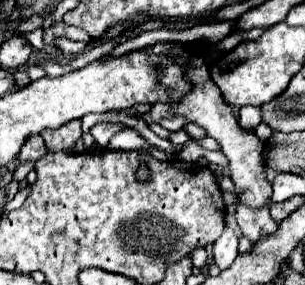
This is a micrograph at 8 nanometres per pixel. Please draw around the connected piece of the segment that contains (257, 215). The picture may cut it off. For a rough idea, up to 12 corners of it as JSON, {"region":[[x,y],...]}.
{"region":[[237,205],[235,217],[251,243],[273,235],[269,207],[251,211]]}

